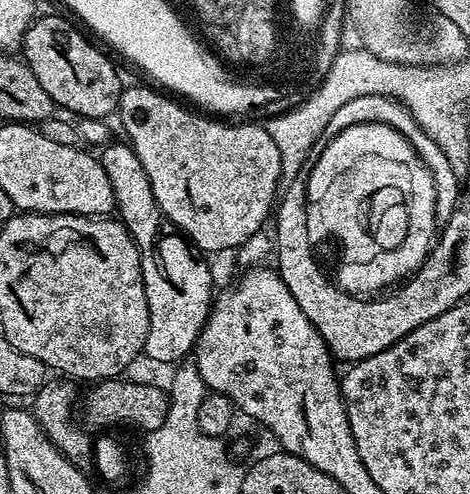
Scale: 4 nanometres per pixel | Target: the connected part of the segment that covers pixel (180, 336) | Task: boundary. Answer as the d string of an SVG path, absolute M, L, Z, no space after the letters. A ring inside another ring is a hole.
M122 139L111 140L109 144L101 146L100 160L108 175L108 183L112 183L117 216L138 244L140 251L142 282L148 299L148 339L144 350L145 356L150 356L162 365L173 366L193 354L198 336L210 317L210 306L216 296L216 288L214 289L214 277L210 274L210 265L206 262L209 260L195 249L183 234L168 224L164 211L160 211L156 203L156 195L152 195L152 183L148 183L148 175L144 175L144 167L140 167L140 159L130 144Z

